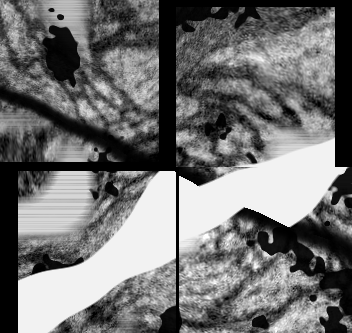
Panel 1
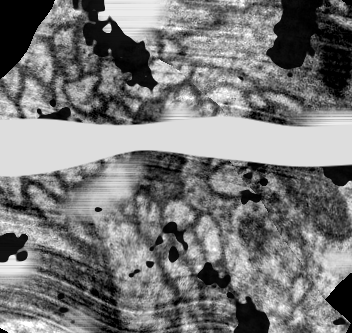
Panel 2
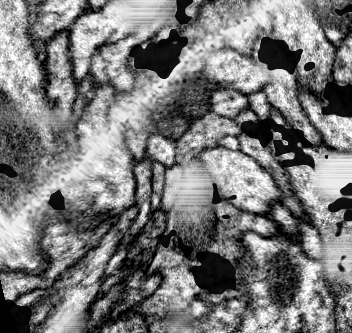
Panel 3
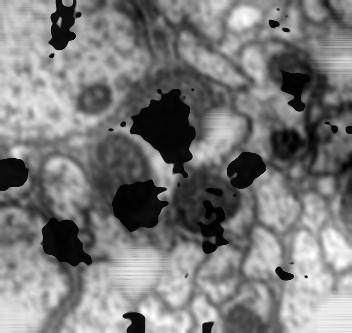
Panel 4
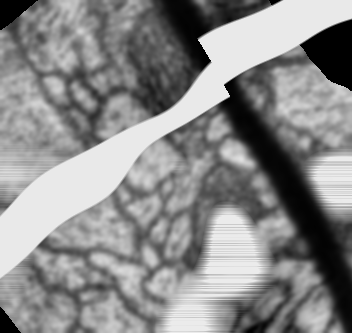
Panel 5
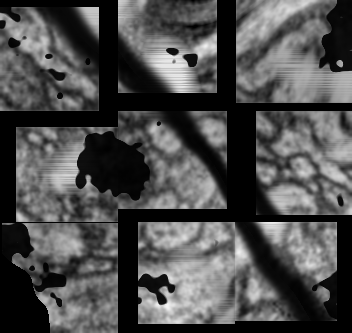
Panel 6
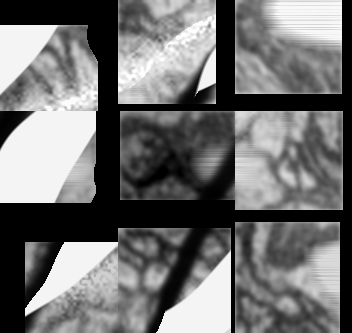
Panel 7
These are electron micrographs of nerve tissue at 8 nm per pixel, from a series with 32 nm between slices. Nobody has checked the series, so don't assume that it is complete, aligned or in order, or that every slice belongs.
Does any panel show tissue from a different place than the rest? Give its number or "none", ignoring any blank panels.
4

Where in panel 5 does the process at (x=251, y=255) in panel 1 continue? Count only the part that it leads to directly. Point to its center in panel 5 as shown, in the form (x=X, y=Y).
(x=150, y=256)

